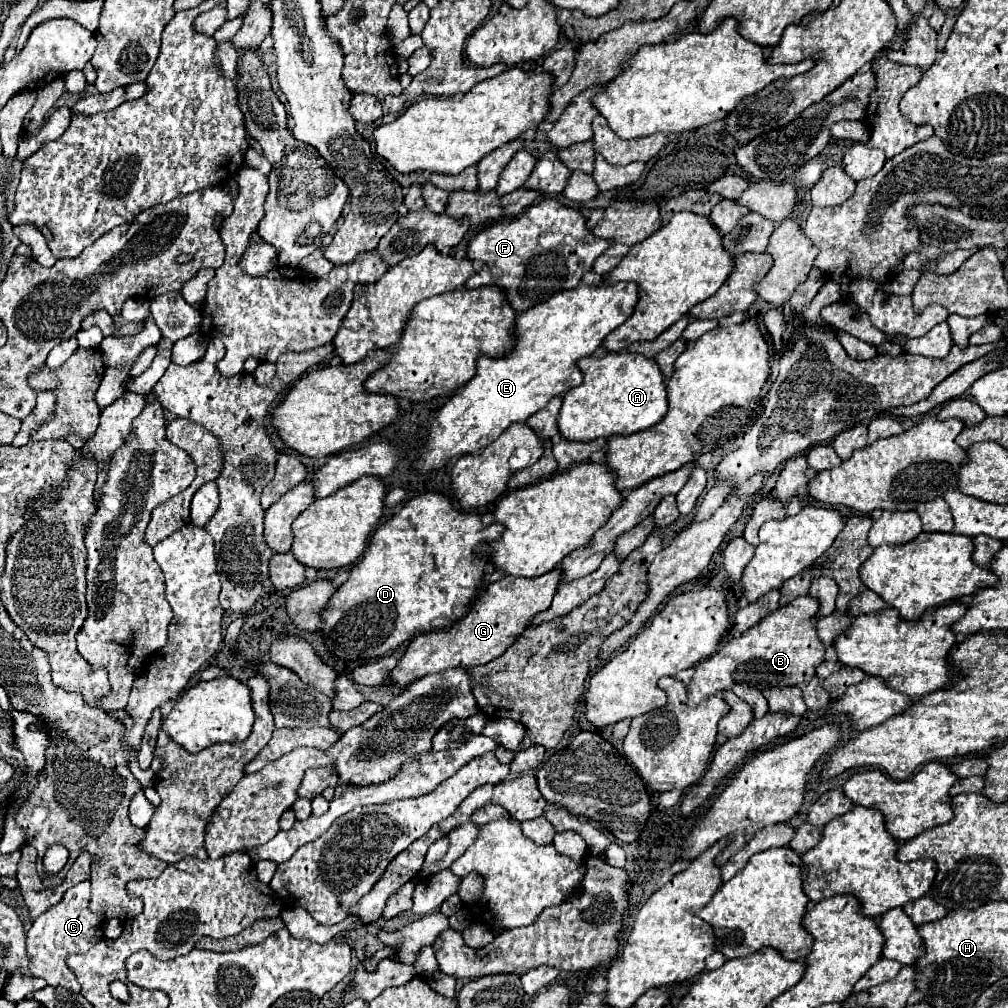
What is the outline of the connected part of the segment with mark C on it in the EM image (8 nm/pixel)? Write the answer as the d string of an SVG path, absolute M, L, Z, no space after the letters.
M82 881L70 887L60 903L52 905L48 911L36 917L32 921L32 927L28 929L28 955L32 975L46 979L48 985L62 985L75 994L80 993L81 986L72 969L66 965L66 957L86 953L92 945L96 945L104 937L102 921L88 909L88 901L90 901L90 881Z

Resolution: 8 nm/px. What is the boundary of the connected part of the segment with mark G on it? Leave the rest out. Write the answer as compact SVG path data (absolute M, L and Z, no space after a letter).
M552 569L540 577L514 577L514 575L506 575L504 579L500 581L494 581L490 583L484 593L474 601L474 605L470 607L468 615L462 617L460 621L456 621L450 629L440 629L440 631L432 631L432 633L426 633L426 635L418 635L410 641L410 645L406 647L404 655L400 657L398 665L390 671L390 687L406 687L410 685L414 679L420 679L424 675L430 675L430 673L444 673L448 669L454 669L454 667L476 667L476 665L486 665L488 661L500 657L518 637L520 633L528 627L528 621L540 613L540 611L546 611L552 603L552 597L558 589L558 583L560 583L560 569Z

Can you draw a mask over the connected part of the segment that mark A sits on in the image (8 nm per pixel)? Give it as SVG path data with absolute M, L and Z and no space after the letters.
M622 351L602 357L584 357L578 361L578 367L584 371L584 381L564 395L558 415L562 437L570 441L594 441L598 437L632 435L664 419L668 411L668 389L654 359Z

